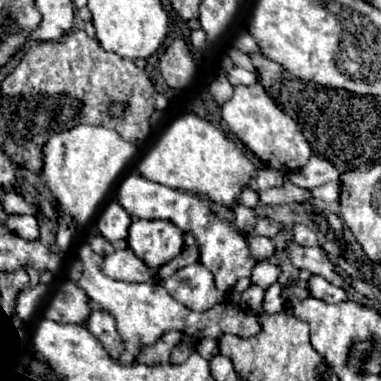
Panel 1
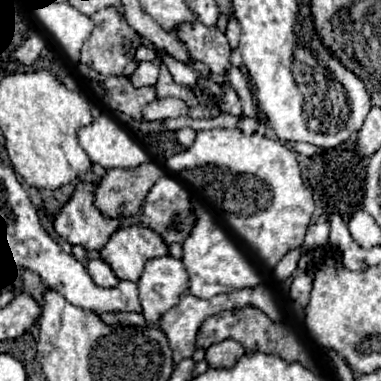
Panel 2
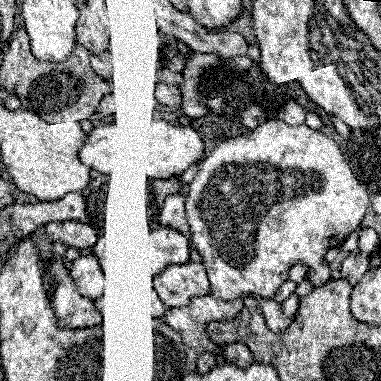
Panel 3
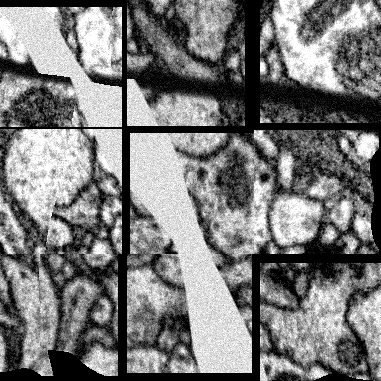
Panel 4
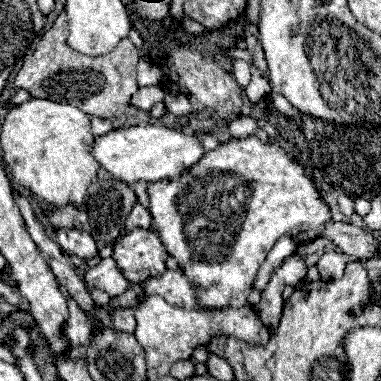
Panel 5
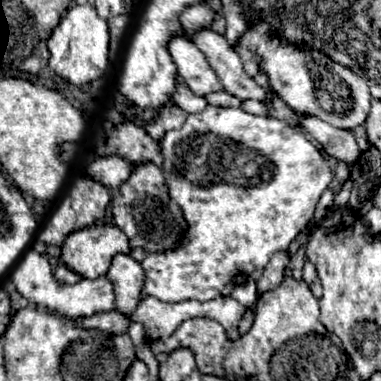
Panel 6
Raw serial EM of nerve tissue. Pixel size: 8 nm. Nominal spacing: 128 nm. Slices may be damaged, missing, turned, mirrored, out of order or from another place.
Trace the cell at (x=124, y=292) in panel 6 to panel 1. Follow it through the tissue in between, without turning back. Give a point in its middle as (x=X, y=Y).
(x=194, y=286)

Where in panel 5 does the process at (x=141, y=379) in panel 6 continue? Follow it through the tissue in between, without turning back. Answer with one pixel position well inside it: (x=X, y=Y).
(x=182, y=371)

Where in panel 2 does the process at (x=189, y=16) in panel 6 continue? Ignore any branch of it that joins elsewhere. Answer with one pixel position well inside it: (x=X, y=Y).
(x=204, y=4)

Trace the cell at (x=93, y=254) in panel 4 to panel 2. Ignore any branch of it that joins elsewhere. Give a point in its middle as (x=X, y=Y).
(x=101, y=274)

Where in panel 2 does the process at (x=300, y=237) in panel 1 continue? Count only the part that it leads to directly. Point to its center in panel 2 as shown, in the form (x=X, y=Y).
(x=302, y=285)

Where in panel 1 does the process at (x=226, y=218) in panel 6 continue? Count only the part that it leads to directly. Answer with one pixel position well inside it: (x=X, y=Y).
(x=222, y=250)

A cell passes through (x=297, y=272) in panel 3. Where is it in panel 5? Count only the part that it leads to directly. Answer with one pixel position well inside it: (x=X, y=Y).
(x=286, y=246)

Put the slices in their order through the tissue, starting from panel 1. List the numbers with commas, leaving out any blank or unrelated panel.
1, 4, 5, 3, 2, 6

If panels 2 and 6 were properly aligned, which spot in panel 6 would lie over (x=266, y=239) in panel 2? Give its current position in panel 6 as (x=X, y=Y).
(x=277, y=217)

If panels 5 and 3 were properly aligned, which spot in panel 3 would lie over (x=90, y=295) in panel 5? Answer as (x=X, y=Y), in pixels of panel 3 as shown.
(x=73, y=294)

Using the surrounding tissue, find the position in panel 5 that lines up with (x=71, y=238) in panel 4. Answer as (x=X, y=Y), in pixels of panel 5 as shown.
(x=89, y=253)

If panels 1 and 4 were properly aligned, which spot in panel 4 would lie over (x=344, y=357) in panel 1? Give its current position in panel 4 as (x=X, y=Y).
(x=374, y=345)

